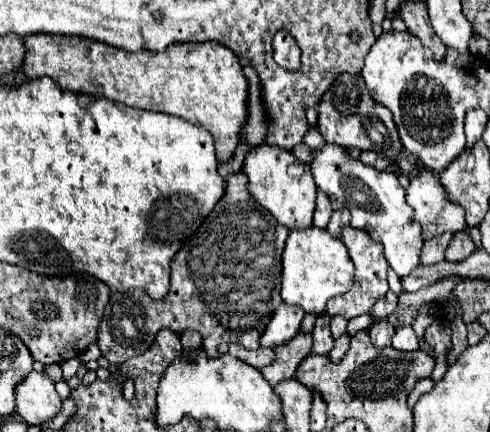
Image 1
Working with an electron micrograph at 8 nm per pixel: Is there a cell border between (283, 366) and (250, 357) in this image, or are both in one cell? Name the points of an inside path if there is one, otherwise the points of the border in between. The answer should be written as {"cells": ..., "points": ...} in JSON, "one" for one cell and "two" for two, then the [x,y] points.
{"cells":"two","points":[[261,370],[264,367],[271,365],[275,361],[276,354],[273,348]]}

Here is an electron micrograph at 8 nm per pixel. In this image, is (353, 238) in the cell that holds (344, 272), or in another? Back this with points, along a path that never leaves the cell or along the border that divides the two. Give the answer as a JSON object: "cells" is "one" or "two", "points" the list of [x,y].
{"cells":"two","points":[[325,312],[329,300],[338,295],[344,295],[354,284],[355,267],[341,238]]}

